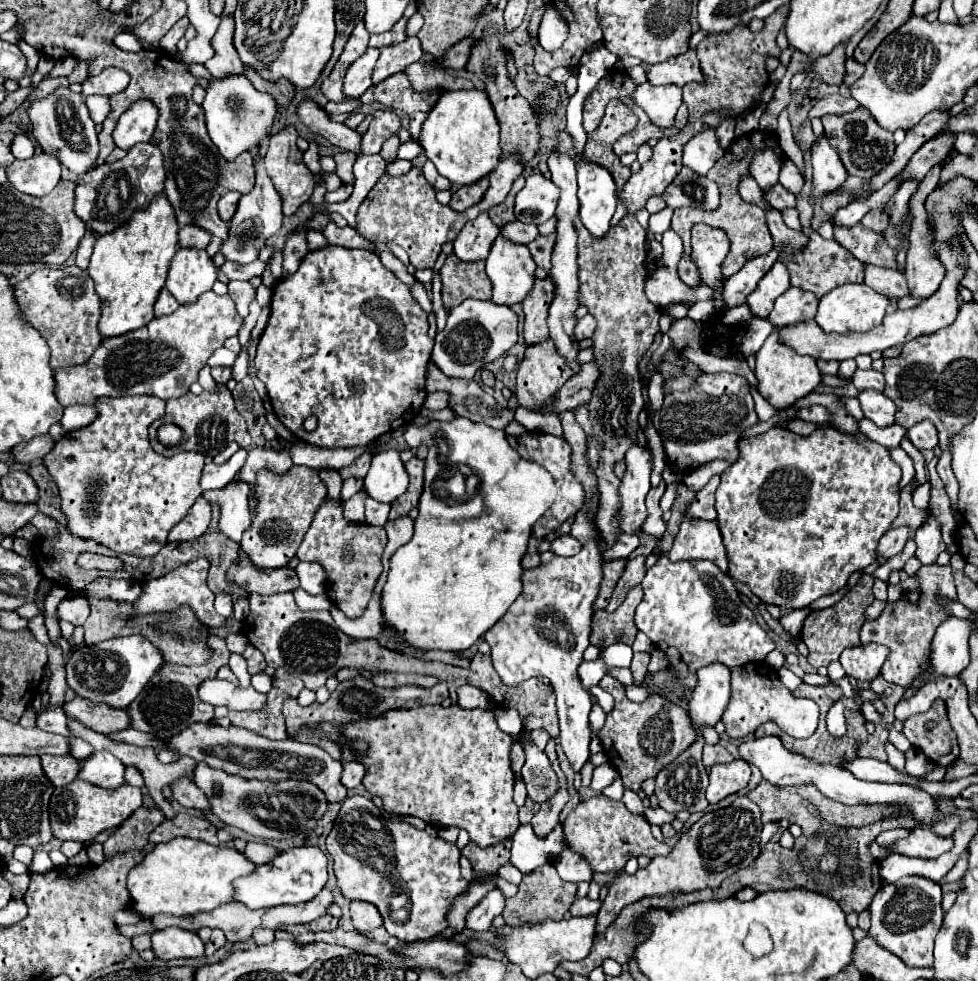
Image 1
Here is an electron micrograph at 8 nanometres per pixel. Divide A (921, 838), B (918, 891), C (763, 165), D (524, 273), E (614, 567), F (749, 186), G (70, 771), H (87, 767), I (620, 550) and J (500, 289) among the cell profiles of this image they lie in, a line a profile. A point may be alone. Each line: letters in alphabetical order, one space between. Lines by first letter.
A
B
C
D J
E
F
G
H
I

